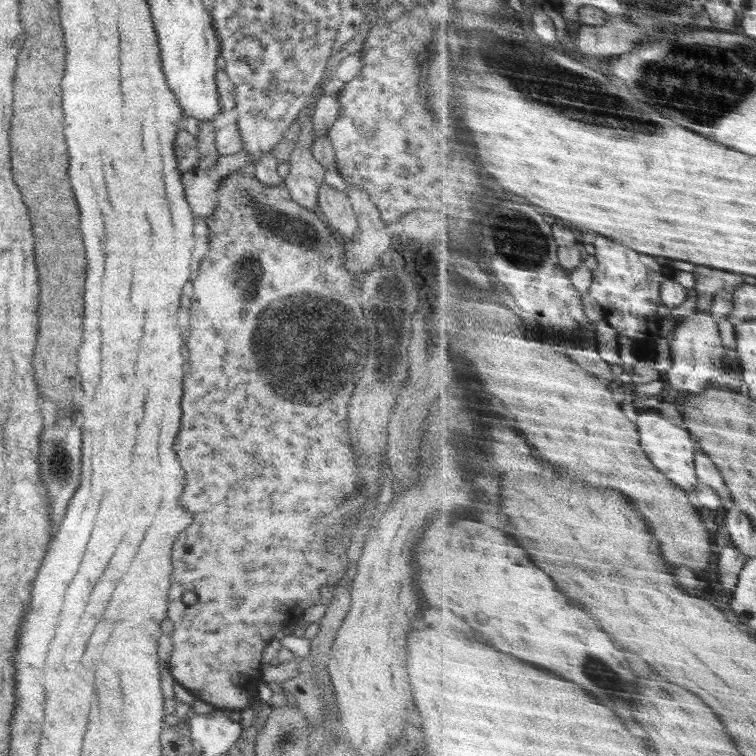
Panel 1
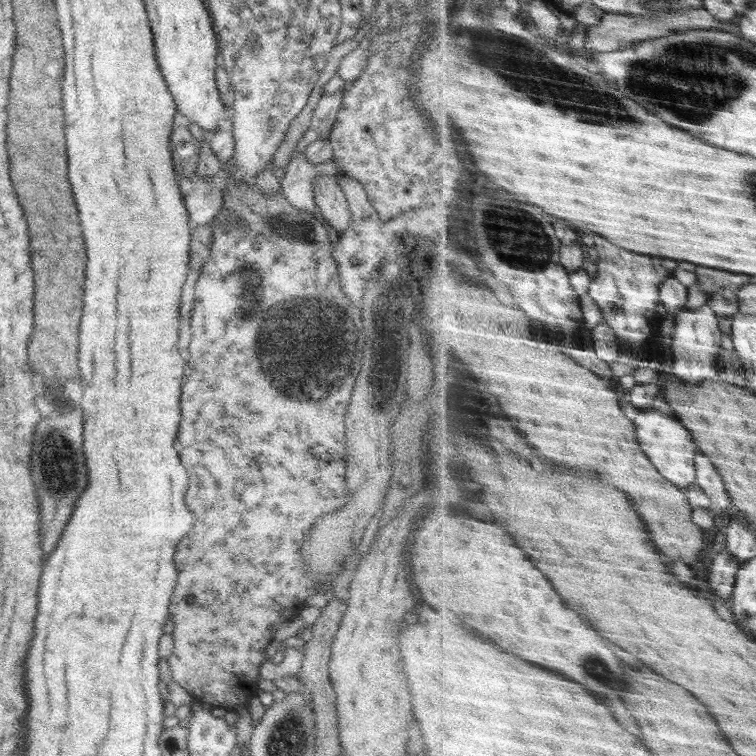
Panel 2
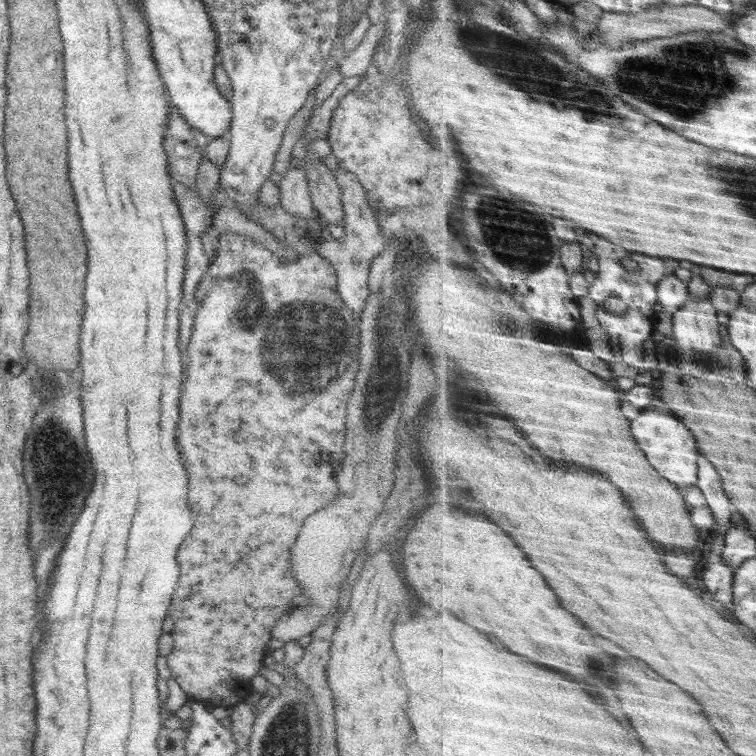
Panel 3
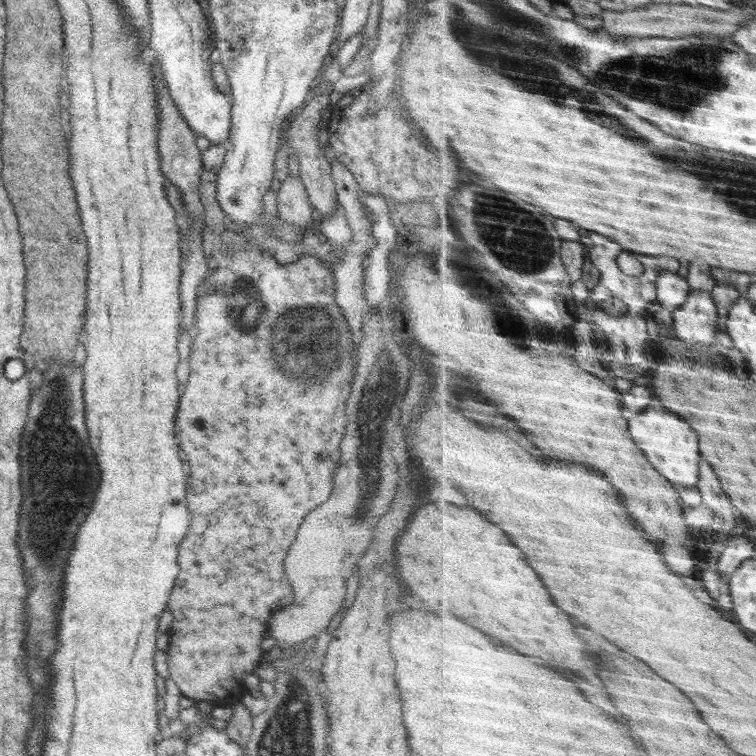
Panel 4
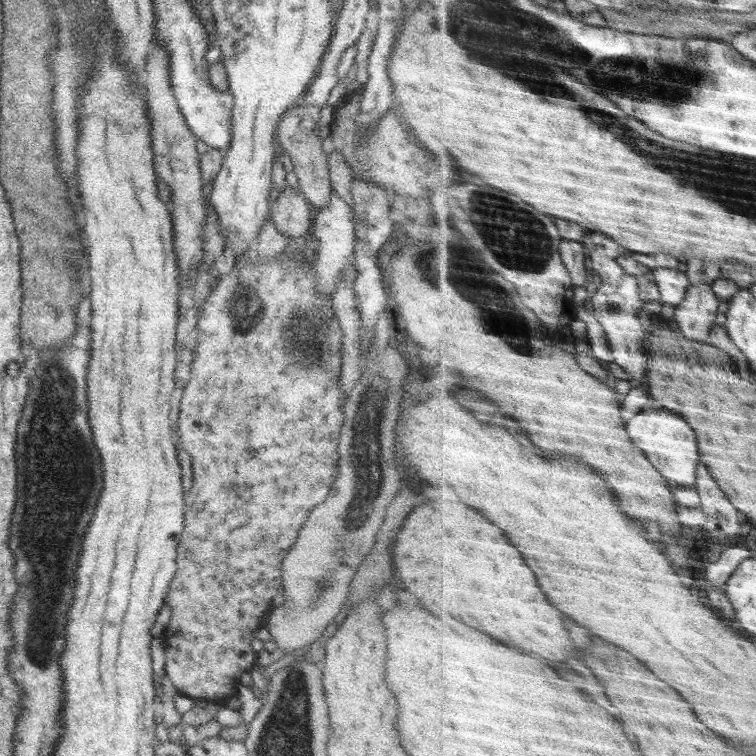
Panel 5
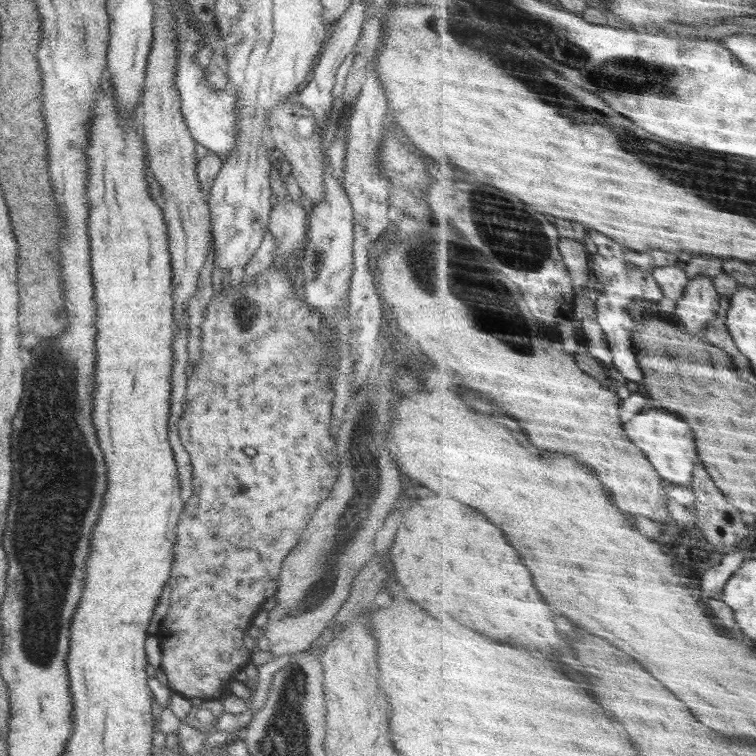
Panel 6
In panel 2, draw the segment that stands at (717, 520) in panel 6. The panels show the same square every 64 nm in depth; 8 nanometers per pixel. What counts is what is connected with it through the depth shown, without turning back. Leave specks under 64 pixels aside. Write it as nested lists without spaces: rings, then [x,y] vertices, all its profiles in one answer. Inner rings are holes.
[[[702,452],[698,454],[698,470],[700,470],[698,485],[706,488],[706,492],[712,496],[712,503],[714,503],[712,510],[718,515],[724,514],[726,511],[733,512],[734,504],[732,504],[732,498],[728,496],[724,478],[720,476],[720,472],[718,472],[716,464],[710,460],[710,456],[706,456]]]

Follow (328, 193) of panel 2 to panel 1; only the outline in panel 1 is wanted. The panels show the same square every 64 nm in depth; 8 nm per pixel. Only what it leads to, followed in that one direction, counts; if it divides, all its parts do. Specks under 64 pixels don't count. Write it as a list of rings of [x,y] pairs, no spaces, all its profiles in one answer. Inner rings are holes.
[[[324,181],[320,184],[320,190],[317,193],[319,214],[326,223],[346,238],[354,238],[360,227],[348,195]]]

